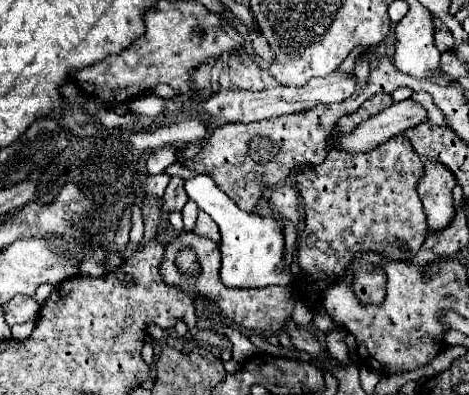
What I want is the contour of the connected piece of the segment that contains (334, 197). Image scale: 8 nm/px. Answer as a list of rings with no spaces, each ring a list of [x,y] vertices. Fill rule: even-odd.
[[[393,136],[391,140],[379,144],[377,148],[365,154],[347,154],[339,150],[329,150],[323,164],[309,166],[297,176],[299,192],[305,204],[305,230],[301,234],[303,258],[299,258],[299,266],[303,268],[303,278],[299,278],[299,286],[295,286],[295,294],[307,300],[309,306],[321,302],[319,290],[329,288],[333,282],[343,278],[343,272],[349,268],[351,260],[357,252],[381,252],[391,260],[411,260],[421,244],[427,238],[425,210],[417,194],[417,184],[423,178],[423,162],[413,154],[411,144],[403,136]]]

